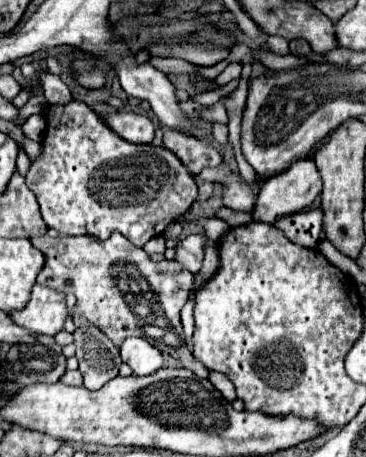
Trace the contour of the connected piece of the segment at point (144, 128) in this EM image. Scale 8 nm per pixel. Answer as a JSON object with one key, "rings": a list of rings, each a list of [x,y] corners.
{"rings":[[[111,113],[105,117],[107,125],[127,141],[151,143],[155,137],[155,127],[147,115],[139,113]]]}

